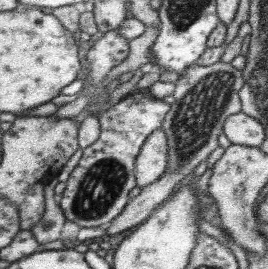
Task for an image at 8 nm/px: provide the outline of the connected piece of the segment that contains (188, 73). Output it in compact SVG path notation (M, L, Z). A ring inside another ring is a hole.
M218 61L208 66L191 64L180 75L176 79L174 93L171 94L174 102L160 127L167 138L165 172L156 181L142 188L138 195L129 198L122 211L106 224L106 234L116 235L144 221L160 202L169 198L180 182L190 176L194 167L218 147L216 137L220 135L226 117L241 111L238 97L238 91L243 85L241 70Z

